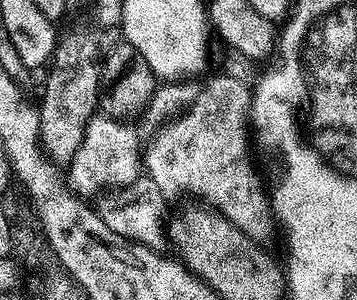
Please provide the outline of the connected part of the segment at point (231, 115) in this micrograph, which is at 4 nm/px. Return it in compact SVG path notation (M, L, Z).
M224 73L213 76L207 84L204 82L191 108L158 128L159 136L148 145L147 151L145 147L145 171L163 196L196 195L249 238L264 241L271 235L273 208L268 196L263 196L259 175L247 156L252 143L249 138L252 94L246 82Z

